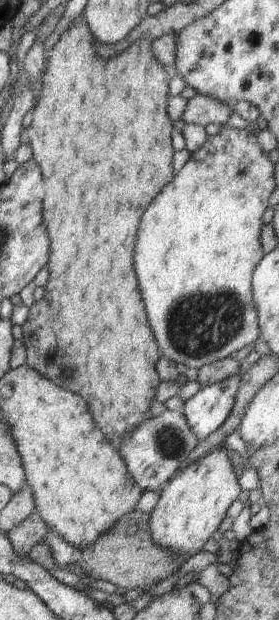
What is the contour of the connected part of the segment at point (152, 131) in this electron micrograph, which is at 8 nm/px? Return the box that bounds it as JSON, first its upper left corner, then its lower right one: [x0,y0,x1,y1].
[22,16,175,445]

